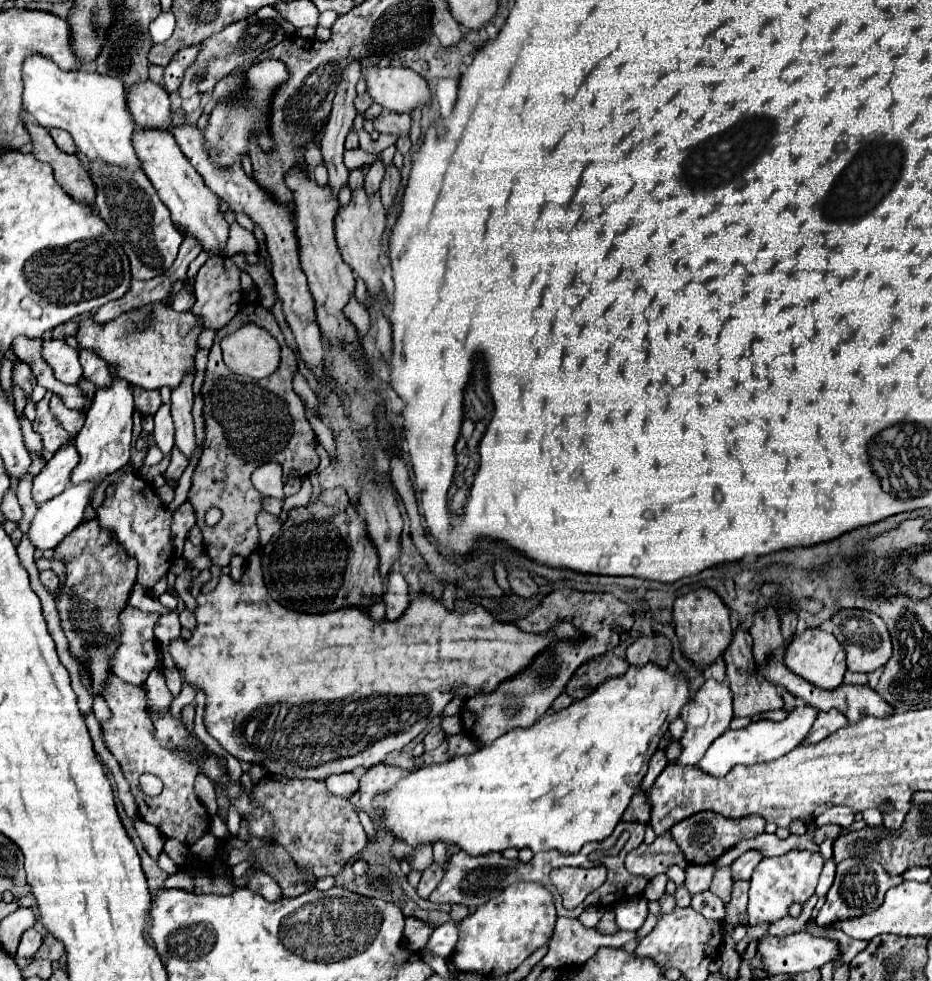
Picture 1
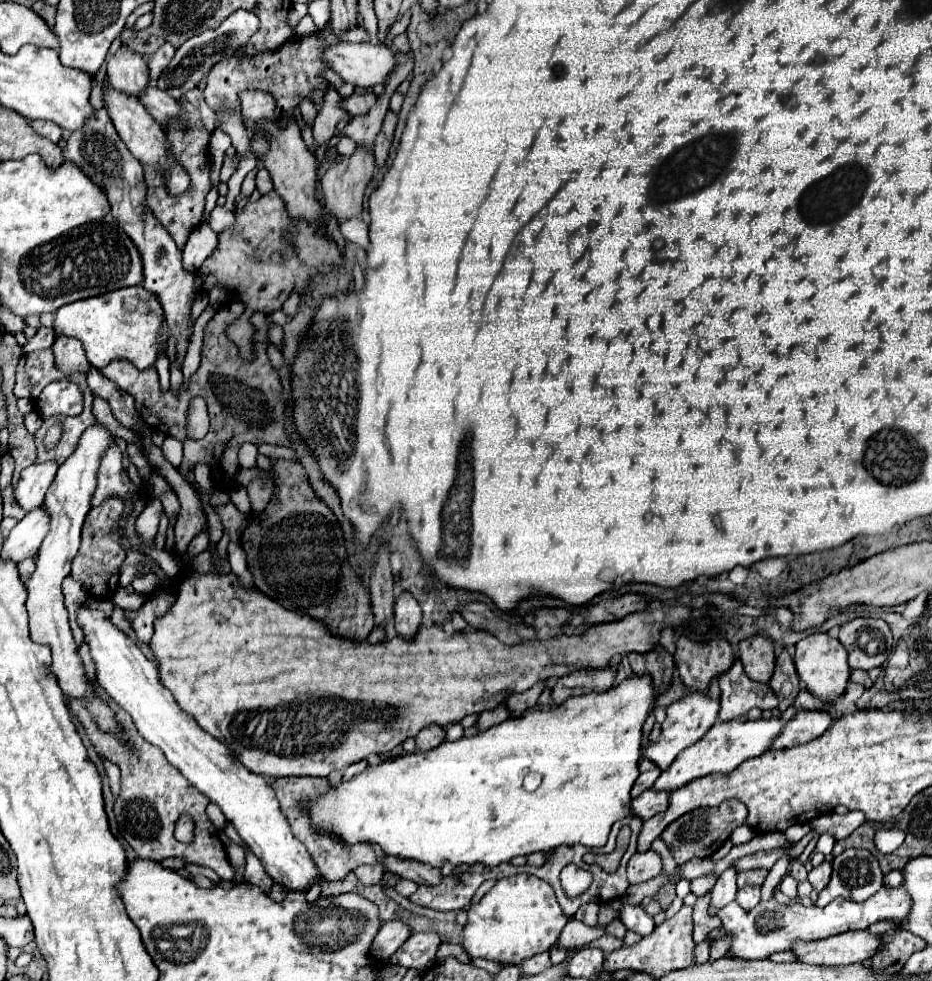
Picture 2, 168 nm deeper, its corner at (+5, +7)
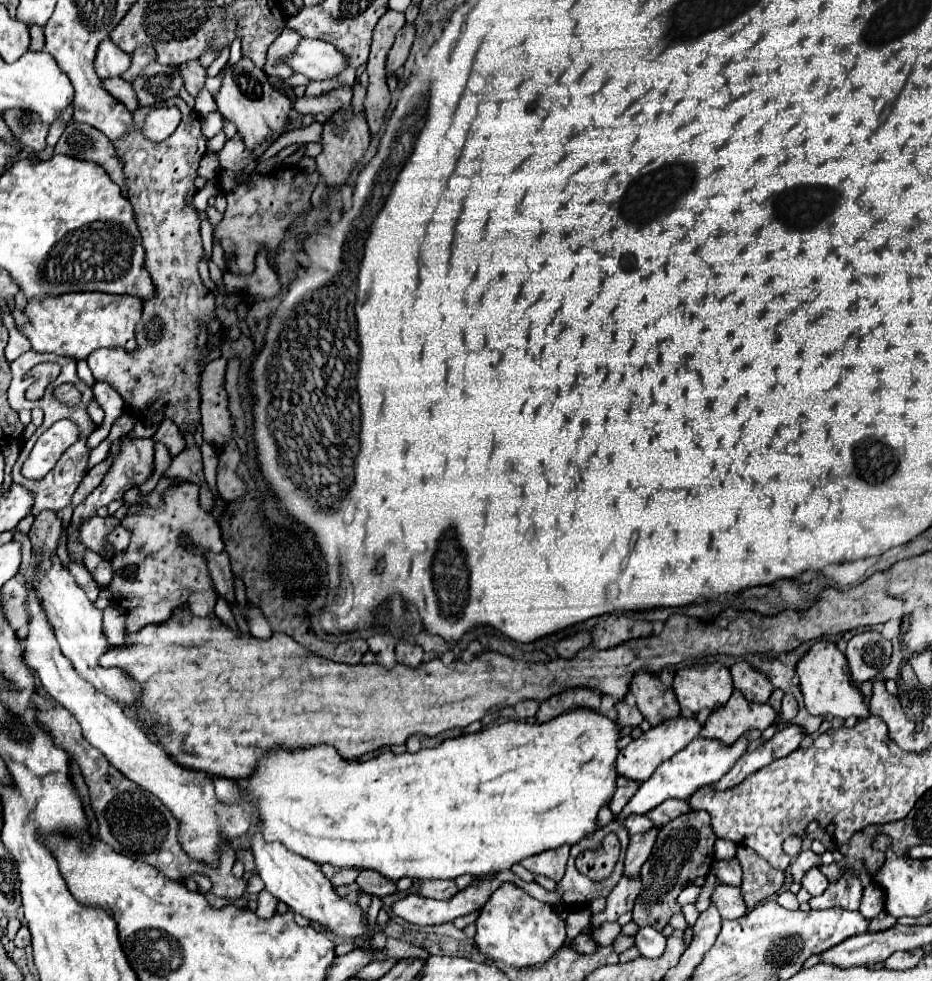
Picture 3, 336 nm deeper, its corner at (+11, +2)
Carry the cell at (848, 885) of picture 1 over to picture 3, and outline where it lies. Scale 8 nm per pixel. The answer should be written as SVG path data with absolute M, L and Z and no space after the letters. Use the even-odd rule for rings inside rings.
M843 872L839 876L839 880L831 882L829 888L817 896L809 900L809 906L815 910L821 908L829 908L829 906L841 906L847 910L859 910L861 904L861 896L863 896L863 884L859 880L859 876L855 876L853 872Z

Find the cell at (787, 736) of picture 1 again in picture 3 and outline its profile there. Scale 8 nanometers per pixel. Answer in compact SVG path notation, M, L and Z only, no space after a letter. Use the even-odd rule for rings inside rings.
M695 738L685 750L677 752L673 758L669 758L667 762L663 762L649 780L645 780L641 784L641 788L637 790L637 794L629 800L629 804L623 808L623 812L617 816L619 822L625 820L627 814L645 814L647 810L651 810L653 806L659 806L661 802L669 800L669 798L687 798L691 796L697 788L705 786L705 784L711 784L711 782L717 782L719 778L723 778L729 768L745 754L747 750L747 738L739 738L735 744L727 746L723 742L717 742L717 740L711 740L711 738Z

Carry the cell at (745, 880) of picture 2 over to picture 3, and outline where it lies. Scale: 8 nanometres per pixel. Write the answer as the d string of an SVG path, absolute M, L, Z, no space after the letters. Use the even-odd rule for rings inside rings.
M739 846L737 858L743 866L741 892L749 908L755 908L759 902L773 896L781 888L785 874L771 868L769 862L765 862L763 858L757 858L753 850L749 850L747 846Z

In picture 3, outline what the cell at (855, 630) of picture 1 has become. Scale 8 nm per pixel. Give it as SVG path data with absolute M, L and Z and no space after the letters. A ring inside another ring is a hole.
M861 632L847 642L845 658L853 680L865 682L877 678L891 658L891 642L881 632Z

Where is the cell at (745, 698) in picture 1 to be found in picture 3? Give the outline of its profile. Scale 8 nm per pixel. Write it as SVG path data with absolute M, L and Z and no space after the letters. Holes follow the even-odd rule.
M733 690L729 702L713 710L699 736L717 738L725 744L733 744L751 728L765 730L773 724L775 716L777 712L773 710L773 706L749 702L739 690Z

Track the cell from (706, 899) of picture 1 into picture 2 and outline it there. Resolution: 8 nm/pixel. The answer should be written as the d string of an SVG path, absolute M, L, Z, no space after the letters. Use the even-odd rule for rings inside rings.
M883 887L863 903L835 899L825 907L817 907L817 905L805 907L801 903L781 905L771 897L769 901L761 901L755 909L743 911L733 901L731 905L719 909L717 917L723 921L725 935L729 935L733 939L731 947L729 947L731 957L745 959L745 961L763 961L763 959L771 957L773 953L791 951L795 941L817 941L817 939L845 933L845 931L867 929L871 923L875 923L879 919L895 919L901 923L905 919L905 915L909 913L909 907L911 907L911 897L903 887L895 887L895 889Z

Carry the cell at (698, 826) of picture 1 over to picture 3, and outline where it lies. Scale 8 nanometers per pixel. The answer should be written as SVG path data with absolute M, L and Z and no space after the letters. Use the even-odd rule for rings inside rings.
M691 810L689 814L681 814L673 822L659 828L653 854L641 868L643 892L637 896L637 902L633 908L633 920L637 922L639 928L653 926L655 930L661 930L669 922L669 918L681 910L675 898L679 896L679 892L683 890L683 884L689 878L707 876L713 862L715 840L717 836L711 828L711 816L705 810Z

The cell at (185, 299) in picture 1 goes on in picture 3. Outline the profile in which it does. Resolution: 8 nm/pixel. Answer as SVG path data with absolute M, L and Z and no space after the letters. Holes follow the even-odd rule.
M83 122L67 126L63 136L55 144L55 154L65 154L77 160L87 160L87 162L95 162L103 166L109 178L117 182L127 196L127 180L123 174L123 162L113 142L97 128Z

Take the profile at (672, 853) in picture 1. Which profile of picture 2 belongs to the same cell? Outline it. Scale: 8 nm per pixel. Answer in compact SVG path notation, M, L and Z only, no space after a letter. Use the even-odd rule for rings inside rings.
M647 851L647 853L635 853L627 865L627 877L629 885L645 883L661 873L661 857L659 853Z

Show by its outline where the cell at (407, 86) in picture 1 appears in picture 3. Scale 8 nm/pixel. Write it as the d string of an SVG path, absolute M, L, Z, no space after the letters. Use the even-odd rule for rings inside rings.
M305 38L287 62L295 72L305 74L309 80L329 80L349 66L349 56L329 42Z

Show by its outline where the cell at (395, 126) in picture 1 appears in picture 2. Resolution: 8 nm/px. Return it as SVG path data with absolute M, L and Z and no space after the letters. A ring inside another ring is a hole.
M353 93L349 97L343 97L341 107L349 113L349 115L365 115L371 105L377 101L377 97L373 93Z

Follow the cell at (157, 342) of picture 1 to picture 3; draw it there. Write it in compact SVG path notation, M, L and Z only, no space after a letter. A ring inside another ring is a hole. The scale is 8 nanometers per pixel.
M63 294L61 298L27 302L25 314L29 316L29 324L19 328L31 340L33 350L53 352L79 362L87 360L89 354L99 348L123 348L125 352L133 352L137 348L135 326L141 320L141 310L143 302L129 294Z

